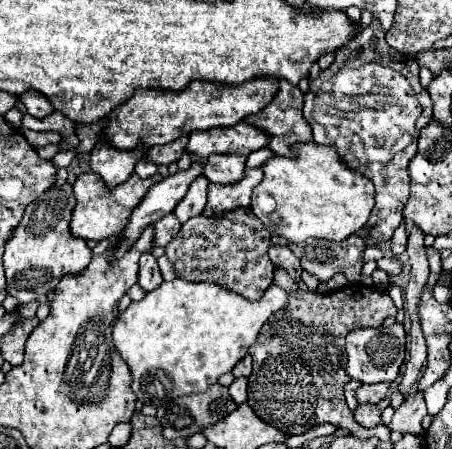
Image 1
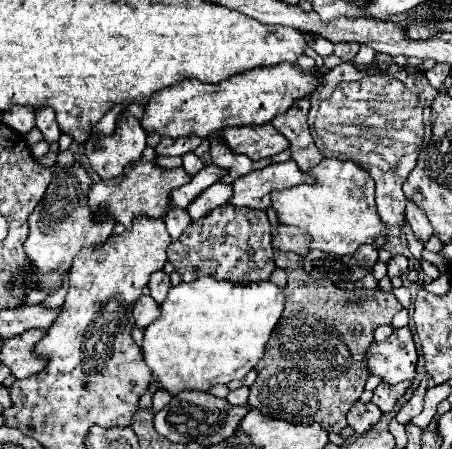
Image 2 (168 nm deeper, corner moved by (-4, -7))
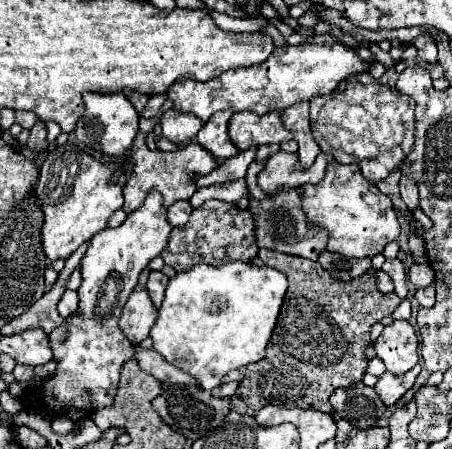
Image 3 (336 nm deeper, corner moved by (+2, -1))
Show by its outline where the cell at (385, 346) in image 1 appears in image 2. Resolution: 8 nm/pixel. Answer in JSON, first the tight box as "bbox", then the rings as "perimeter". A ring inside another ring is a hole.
{"bbox":[365,328,417,384],"perimeter":[[[397,328],[383,342],[373,342],[365,356],[367,372],[379,376],[385,384],[399,384],[415,378],[417,350],[409,328]]]}

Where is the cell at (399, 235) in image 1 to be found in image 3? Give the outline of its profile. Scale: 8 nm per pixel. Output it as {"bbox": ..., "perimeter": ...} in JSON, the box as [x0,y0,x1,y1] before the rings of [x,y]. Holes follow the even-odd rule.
{"bbox":[381,260,409,300],"perimeter":[[[385,260],[383,268],[381,268],[395,284],[395,294],[405,300],[407,298],[407,292],[409,292],[409,286],[407,286],[407,278],[405,278],[405,268],[401,264],[401,260]]]}

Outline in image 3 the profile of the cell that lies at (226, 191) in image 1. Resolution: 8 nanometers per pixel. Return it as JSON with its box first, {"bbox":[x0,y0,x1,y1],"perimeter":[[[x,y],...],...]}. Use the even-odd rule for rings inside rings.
{"bbox":[259,152,335,194],"perimeter":[[[277,152],[273,154],[263,172],[259,174],[259,186],[265,194],[275,194],[279,190],[289,190],[289,188],[295,188],[295,186],[303,186],[303,184],[317,184],[323,174],[325,174],[325,168],[329,162],[333,162],[335,158],[331,154],[325,154],[321,152],[315,160],[315,164],[305,170],[301,168],[299,164],[299,158],[297,154],[289,154],[289,152]]]}

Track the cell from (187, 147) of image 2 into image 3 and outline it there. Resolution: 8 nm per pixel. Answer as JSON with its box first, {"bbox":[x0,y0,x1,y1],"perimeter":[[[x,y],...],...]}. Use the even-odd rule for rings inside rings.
{"bbox":[161,110,203,144],"perimeter":[[[167,110],[161,116],[161,128],[163,128],[163,136],[175,144],[183,144],[191,138],[197,136],[197,132],[201,130],[203,122],[199,122],[197,116],[193,114],[185,114],[185,112],[177,112],[177,110]]]}

